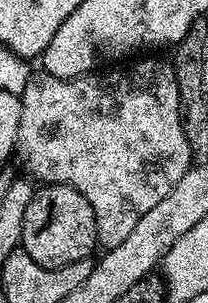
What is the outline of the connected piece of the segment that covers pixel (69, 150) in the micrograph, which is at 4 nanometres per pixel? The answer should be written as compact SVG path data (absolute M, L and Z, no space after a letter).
M150 57L127 69L102 72L106 71L70 79L53 77L45 71L35 72L20 94L22 110L16 153L19 158L22 156L31 178L39 177L42 183L51 185L71 185L88 199L88 207L92 207L92 215L96 215L98 245L108 250L120 247L120 243L132 235L132 227L180 183L192 164L192 154L178 110L174 66L169 60L157 61Z

